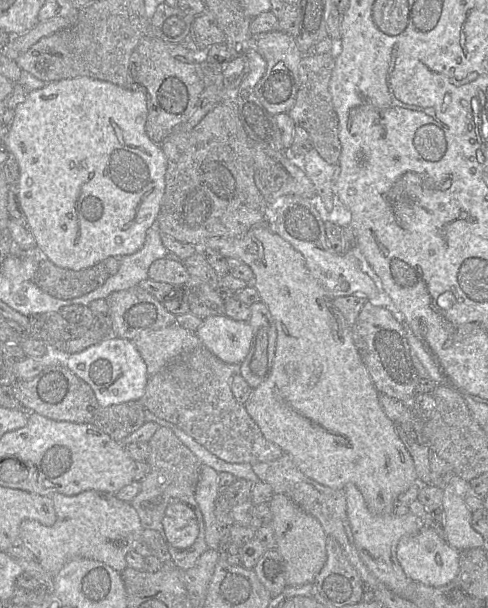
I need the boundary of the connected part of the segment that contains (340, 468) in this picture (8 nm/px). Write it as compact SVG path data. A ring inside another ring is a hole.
M268 224L256 225L245 234L234 238L208 238L200 248L202 250L216 250L225 258L234 258L248 265L254 273L253 286L258 291L261 302L268 307L275 322L277 341L271 373L263 383L253 389L250 398L244 405L246 411L258 425L264 437L278 445L285 454L288 454L305 476L334 489L344 489L347 483L353 483L362 493L365 503L372 514L384 515L393 513L399 496L406 492L417 480L414 462L404 443L399 438L394 422L385 415L382 409L379 401L380 393L377 391L353 341L352 328L348 326L343 314L334 305L335 298L332 298L312 276L302 254L295 250L289 242L273 232Z

